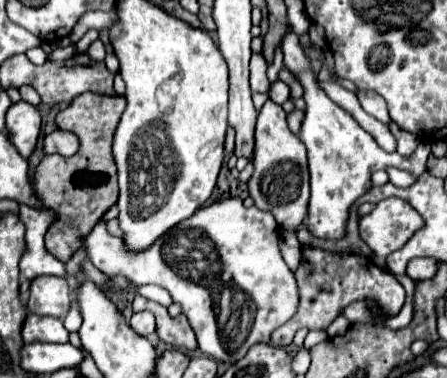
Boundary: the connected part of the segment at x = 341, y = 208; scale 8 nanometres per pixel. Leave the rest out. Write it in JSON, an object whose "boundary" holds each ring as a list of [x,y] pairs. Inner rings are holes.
{"boundary":[[[288,33],[282,41],[284,67],[300,81],[304,87],[304,120],[298,134],[308,151],[308,171],[310,171],[310,207],[308,207],[308,229],[322,239],[340,239],[344,235],[344,223],[348,219],[348,207],[364,195],[370,187],[370,173],[396,165],[400,169],[412,171],[412,175],[422,175],[426,171],[426,161],[430,157],[430,143],[420,143],[410,157],[400,157],[386,153],[378,147],[374,137],[366,133],[358,121],[340,105],[336,105],[326,91],[322,91],[318,75],[312,71],[310,59],[298,43],[298,35]]]}

